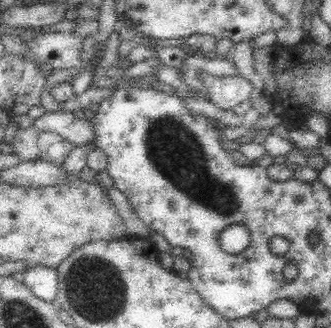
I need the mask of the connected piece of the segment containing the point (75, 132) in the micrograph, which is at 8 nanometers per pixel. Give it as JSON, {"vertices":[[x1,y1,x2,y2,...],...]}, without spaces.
{"vertices":[[46,112,33,120,33,128,37,129,37,132,55,132,74,146,83,146,95,141,95,127,92,121,77,118,71,112]]}

